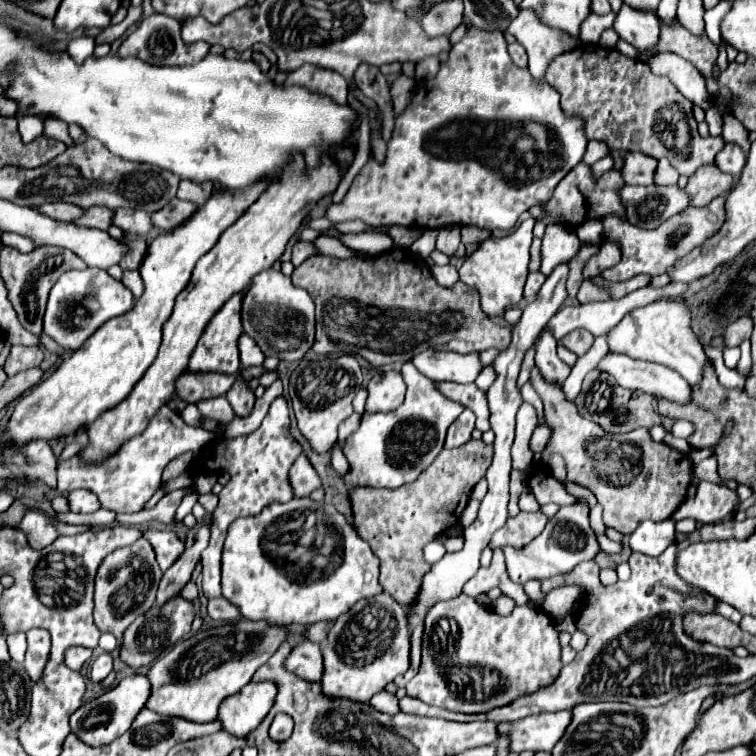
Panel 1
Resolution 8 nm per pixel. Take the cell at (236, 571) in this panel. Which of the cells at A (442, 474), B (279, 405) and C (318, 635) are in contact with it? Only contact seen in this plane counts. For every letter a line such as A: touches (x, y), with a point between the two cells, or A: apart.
A: touches (371, 550)
B: touches (227, 534)
C: touches (319, 621)

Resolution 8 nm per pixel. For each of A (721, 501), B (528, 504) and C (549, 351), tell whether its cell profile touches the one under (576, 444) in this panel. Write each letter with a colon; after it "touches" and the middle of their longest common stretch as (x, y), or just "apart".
A: touches (677, 507)
B: apart
C: touches (545, 379)

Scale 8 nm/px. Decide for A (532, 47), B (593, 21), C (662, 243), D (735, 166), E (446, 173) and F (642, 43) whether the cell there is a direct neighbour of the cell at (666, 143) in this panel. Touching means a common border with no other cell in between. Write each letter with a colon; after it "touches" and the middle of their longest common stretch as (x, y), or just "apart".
A: touches (556, 57)
B: touches (589, 43)
C: apart
D: touches (718, 152)
E: touches (564, 110)
F: touches (642, 61)

